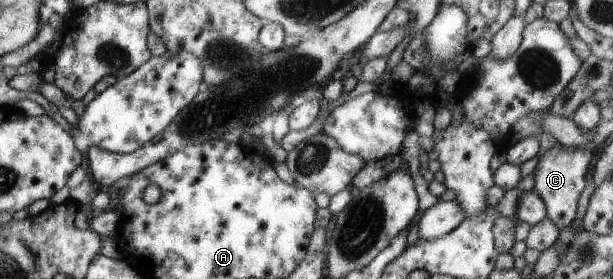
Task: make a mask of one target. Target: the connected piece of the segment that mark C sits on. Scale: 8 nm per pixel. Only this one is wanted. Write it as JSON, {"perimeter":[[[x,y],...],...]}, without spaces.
{"perimeter":[[[556,143],[539,156],[538,162],[532,171],[534,183],[532,189],[543,200],[546,207],[546,216],[558,227],[558,232],[573,221],[577,199],[585,185],[585,175],[589,171],[593,155],[590,151],[577,146],[564,146]]]}

